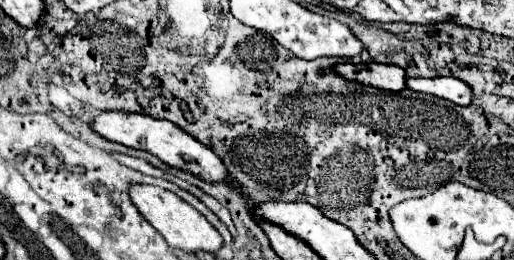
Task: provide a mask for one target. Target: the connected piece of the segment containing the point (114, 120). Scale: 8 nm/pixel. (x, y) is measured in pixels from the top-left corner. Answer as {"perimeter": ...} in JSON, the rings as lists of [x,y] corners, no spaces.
{"perimeter":[[[101,112],[97,116],[97,120],[93,122],[93,130],[97,134],[101,134],[105,140],[111,142],[119,142],[123,146],[135,148],[135,150],[145,150],[155,154],[159,160],[163,160],[165,164],[191,172],[193,176],[209,182],[209,184],[217,184],[217,182],[225,182],[231,184],[235,190],[241,190],[241,186],[237,186],[237,182],[233,182],[229,178],[229,172],[225,170],[225,164],[221,162],[221,158],[217,158],[217,154],[213,154],[213,150],[205,148],[201,142],[197,142],[191,134],[187,134],[185,130],[181,130],[177,124],[169,122],[169,120],[157,120],[145,114],[127,114],[127,112]]]}

